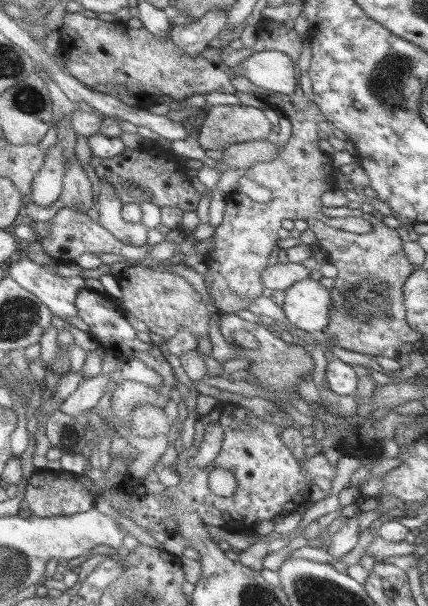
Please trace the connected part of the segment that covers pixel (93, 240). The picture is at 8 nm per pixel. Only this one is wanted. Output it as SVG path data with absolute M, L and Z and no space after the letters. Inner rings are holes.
M63 208L49 220L49 236L43 238L43 249L48 252L53 261L57 262L58 266L75 264L77 259L86 253L98 255L101 252L120 255L127 261L132 260L134 263L140 263L147 258L151 246L147 244L133 247L129 244L123 244L105 231L98 222L93 222L86 214Z

